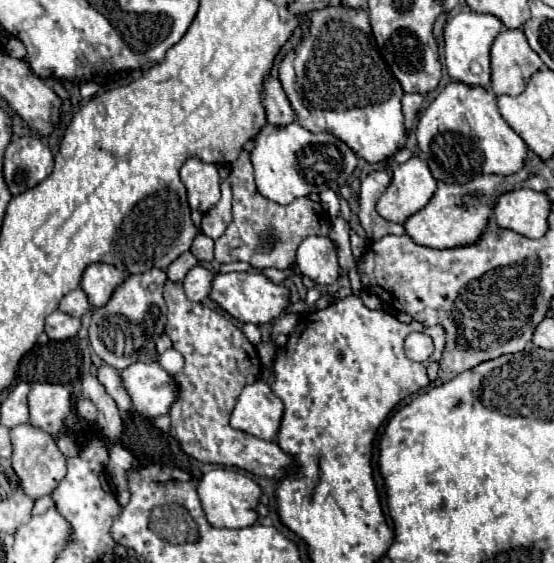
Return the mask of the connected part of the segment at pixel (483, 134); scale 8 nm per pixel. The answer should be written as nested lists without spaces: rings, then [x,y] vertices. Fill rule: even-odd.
[[[450,82],[420,116],[418,146],[436,180],[464,184],[482,174],[508,176],[524,166],[526,142],[506,124],[496,106],[496,96],[486,88]]]

